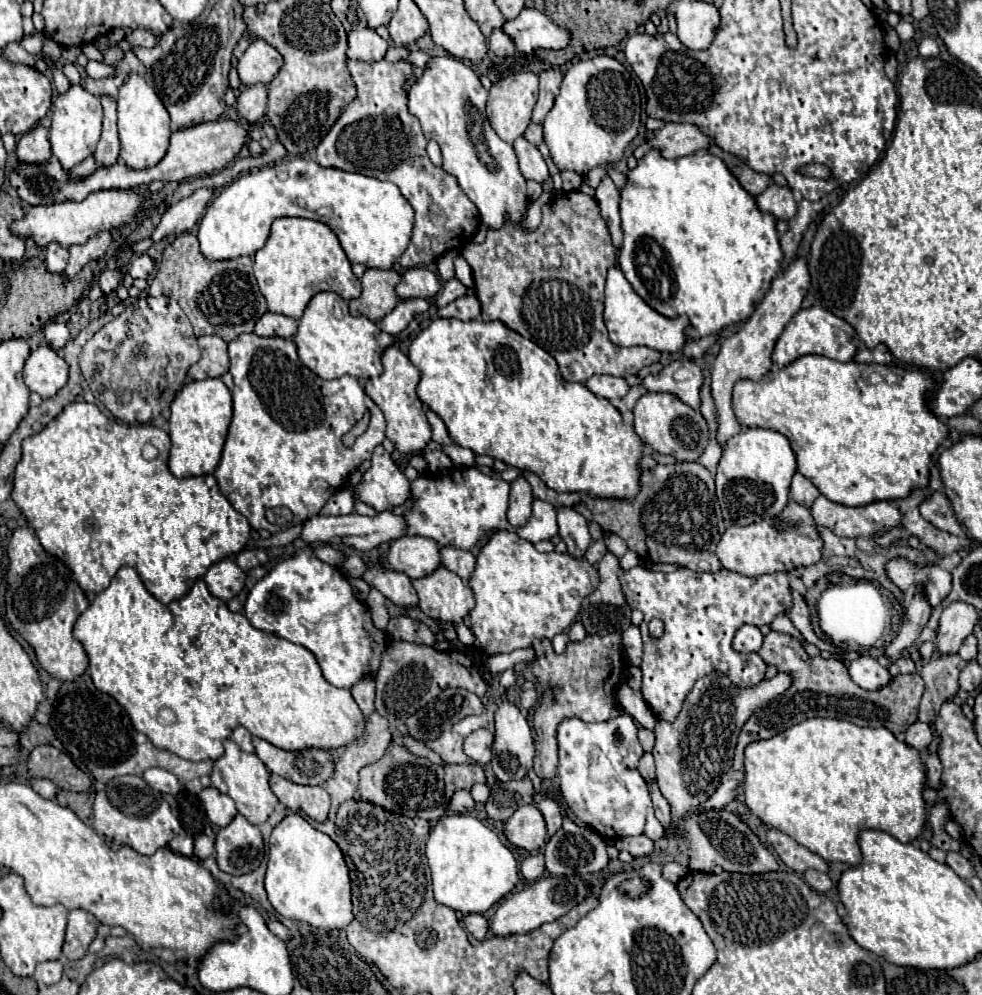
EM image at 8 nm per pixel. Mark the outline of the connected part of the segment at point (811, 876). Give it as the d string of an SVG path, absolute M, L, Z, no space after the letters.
M807 870L807 872L803 874L803 880L805 880L813 890L817 890L817 892L821 892L821 894L831 888L829 876L827 876L827 874L821 874L821 872L817 872L817 870Z

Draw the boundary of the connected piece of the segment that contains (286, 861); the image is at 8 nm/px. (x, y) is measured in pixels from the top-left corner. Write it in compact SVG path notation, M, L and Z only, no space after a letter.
M301 814L285 816L269 840L269 866L265 890L273 908L285 916L313 928L341 930L351 920L351 880L341 848L323 832L315 830Z

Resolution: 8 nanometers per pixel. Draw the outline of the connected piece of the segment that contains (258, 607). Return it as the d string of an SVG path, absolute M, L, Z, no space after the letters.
M311 546L279 562L253 586L245 602L245 616L257 630L309 648L317 656L327 682L337 688L349 690L377 672L381 654L389 646L385 632L375 628L371 610L353 594L341 570L321 562Z

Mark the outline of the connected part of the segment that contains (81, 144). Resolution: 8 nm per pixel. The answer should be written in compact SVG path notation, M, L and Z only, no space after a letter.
M71 86L67 94L59 94L53 100L49 142L51 142L51 152L61 162L63 170L69 172L73 166L77 166L95 152L95 146L101 136L101 120L103 120L103 110L99 98L89 94L81 86Z

